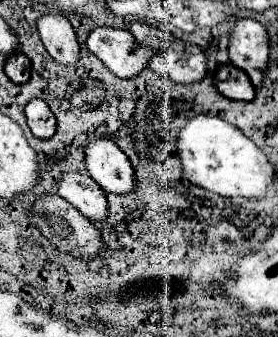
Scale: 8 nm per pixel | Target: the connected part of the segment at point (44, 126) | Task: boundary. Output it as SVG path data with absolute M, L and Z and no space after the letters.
M32 99L26 107L26 119L32 133L40 139L50 139L56 133L56 117L42 99Z

